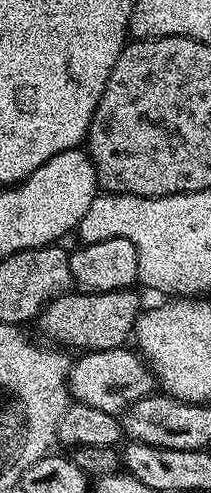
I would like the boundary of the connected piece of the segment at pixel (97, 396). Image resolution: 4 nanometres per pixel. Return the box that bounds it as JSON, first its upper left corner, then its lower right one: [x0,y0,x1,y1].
[69,346,155,417]

